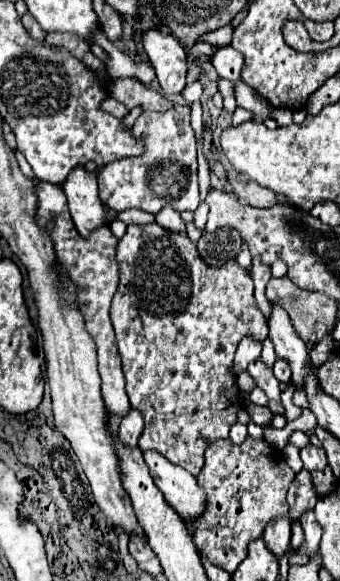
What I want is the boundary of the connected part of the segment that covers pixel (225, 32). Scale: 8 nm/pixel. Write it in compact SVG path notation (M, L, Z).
M226 25L222 29L216 29L216 31L210 31L206 35L200 35L200 41L202 43L216 43L216 45L228 45L230 43L230 35L232 35L232 27Z

